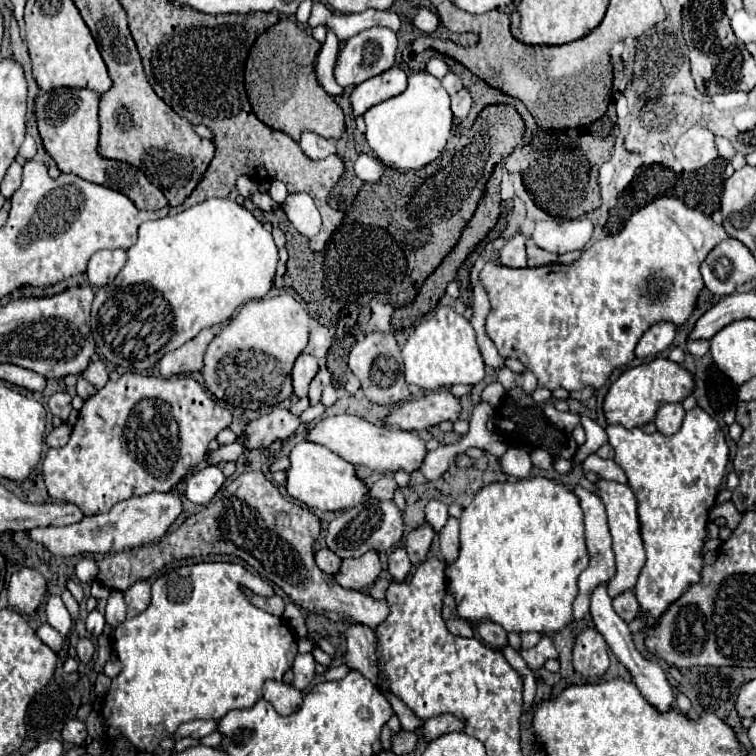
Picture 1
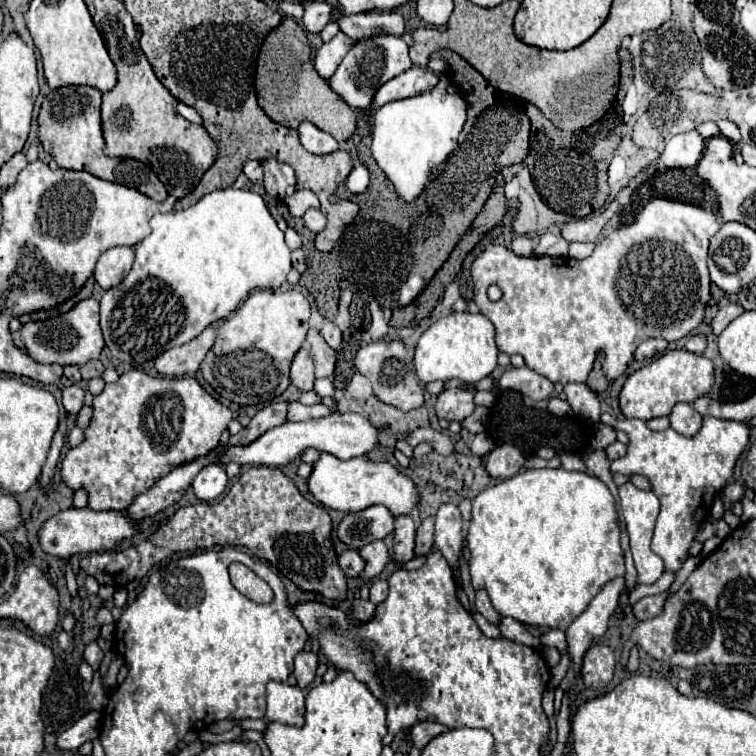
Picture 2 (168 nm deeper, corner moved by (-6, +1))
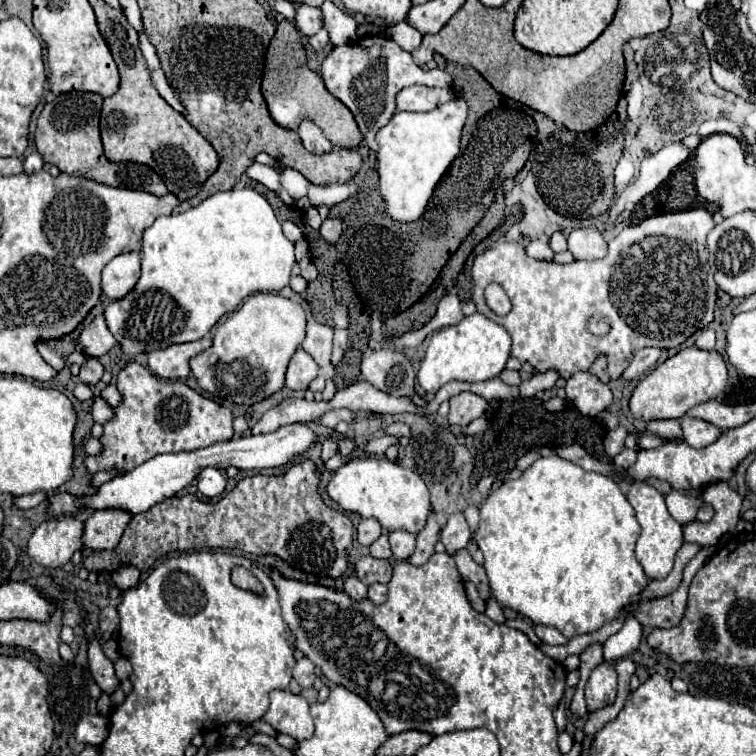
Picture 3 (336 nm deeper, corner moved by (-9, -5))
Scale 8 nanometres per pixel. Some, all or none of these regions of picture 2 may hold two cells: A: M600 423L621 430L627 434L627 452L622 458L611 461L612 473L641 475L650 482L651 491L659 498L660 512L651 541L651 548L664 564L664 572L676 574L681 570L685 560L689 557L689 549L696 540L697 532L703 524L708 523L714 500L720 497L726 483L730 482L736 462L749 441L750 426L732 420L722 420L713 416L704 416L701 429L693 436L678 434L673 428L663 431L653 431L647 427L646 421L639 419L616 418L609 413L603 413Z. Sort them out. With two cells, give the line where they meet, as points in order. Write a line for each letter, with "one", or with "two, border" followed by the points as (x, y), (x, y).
A: one

